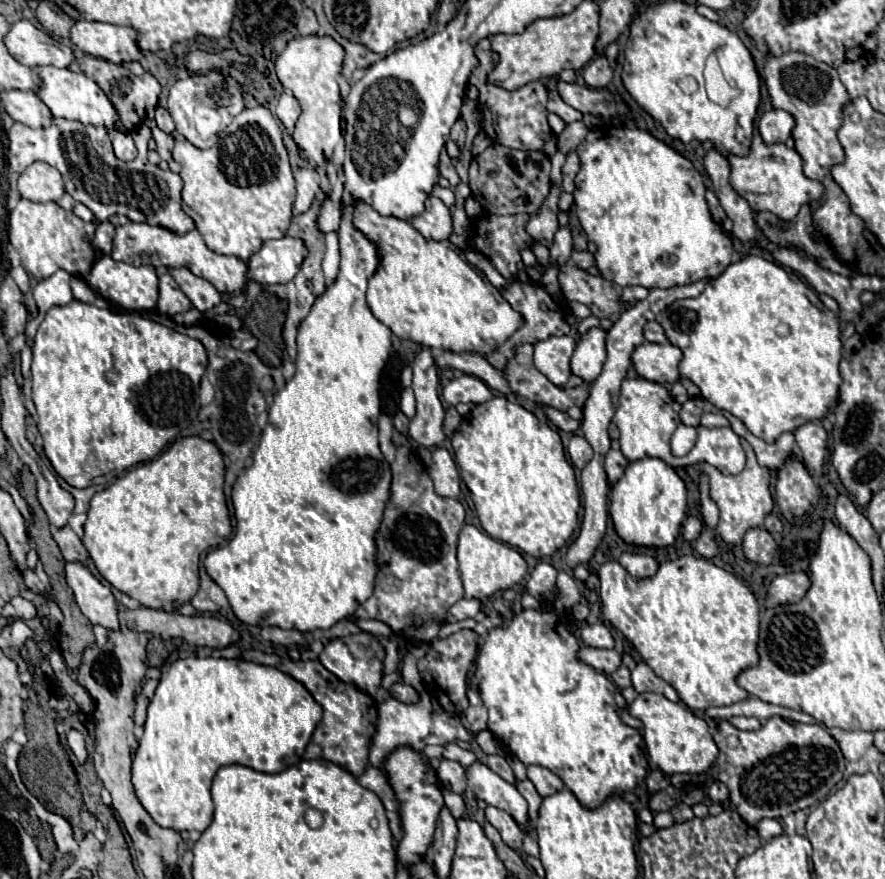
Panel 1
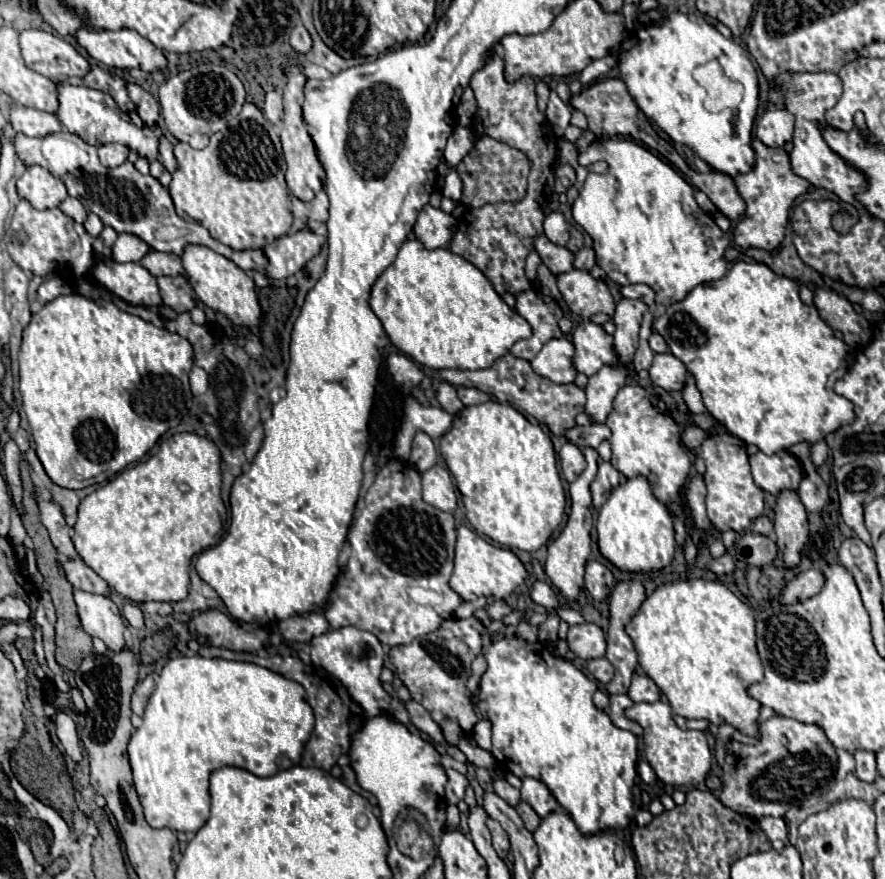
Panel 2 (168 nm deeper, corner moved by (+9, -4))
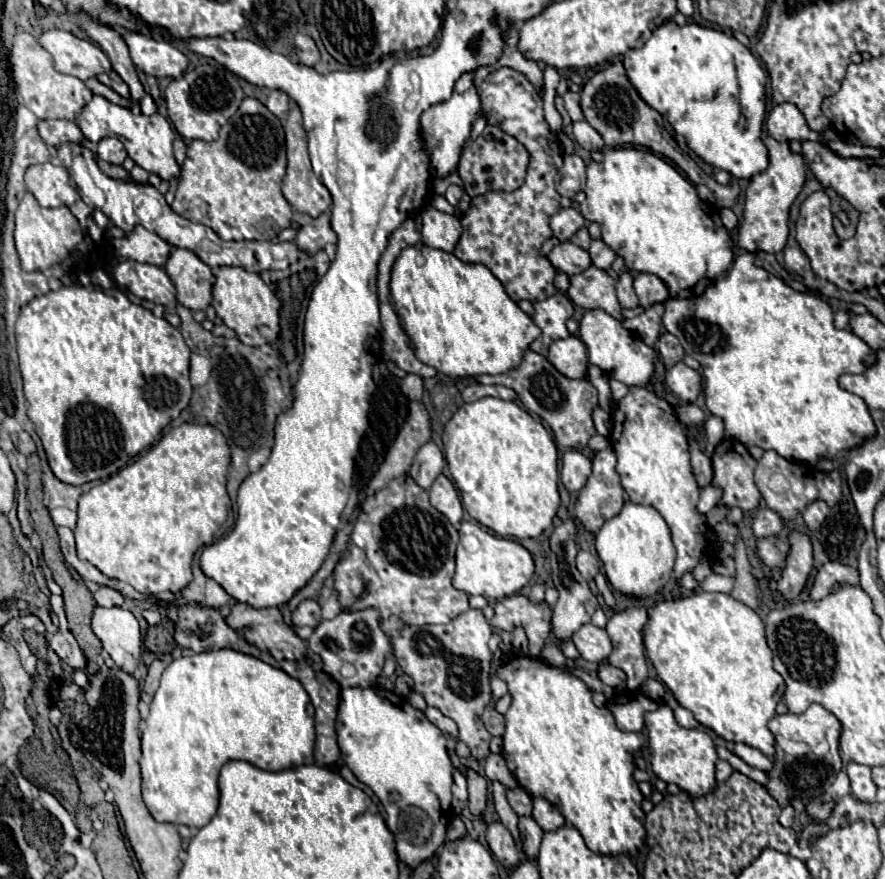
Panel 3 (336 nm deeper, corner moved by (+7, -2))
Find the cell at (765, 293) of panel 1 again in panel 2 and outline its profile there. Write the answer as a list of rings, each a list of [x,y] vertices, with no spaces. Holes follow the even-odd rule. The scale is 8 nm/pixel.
[[[736,261],[732,265],[732,269],[718,281],[706,283],[706,285],[698,285],[696,289],[692,289],[692,293],[686,295],[686,299],[672,303],[666,313],[662,317],[658,317],[654,321],[654,329],[664,337],[666,345],[670,347],[672,355],[676,355],[678,359],[682,359],[682,363],[686,365],[686,369],[694,375],[696,379],[696,387],[702,393],[702,401],[706,405],[706,411],[716,417],[732,435],[736,435],[738,439],[742,439],[746,445],[756,445],[762,453],[772,455],[780,449],[788,449],[800,441],[808,441],[808,443],[816,443],[820,439],[824,439],[828,433],[836,431],[840,425],[850,423],[854,419],[854,409],[852,403],[840,395],[834,393],[834,383],[848,371],[848,367],[852,365],[854,357],[852,357],[852,349],[848,349],[848,345],[842,339],[836,339],[832,329],[820,319],[816,307],[806,307],[800,297],[798,297],[798,285],[796,281],[776,275],[770,267],[762,265],[762,263],[746,263],[746,261]]]

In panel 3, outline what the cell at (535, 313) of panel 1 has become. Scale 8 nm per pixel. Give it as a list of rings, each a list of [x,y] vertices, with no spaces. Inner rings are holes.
[[[558,291],[556,295],[534,303],[534,309],[536,313],[532,319],[542,329],[542,337],[536,339],[530,349],[540,355],[546,355],[552,341],[566,339],[570,335],[566,329],[566,321],[574,315],[574,305],[568,295]]]

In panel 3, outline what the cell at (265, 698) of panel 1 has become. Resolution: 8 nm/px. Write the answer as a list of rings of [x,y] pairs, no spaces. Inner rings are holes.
[[[183,649],[180,659],[174,659],[162,673],[160,679],[160,687],[152,699],[150,705],[150,715],[146,719],[146,731],[142,733],[142,797],[146,807],[150,809],[150,813],[154,815],[156,821],[166,821],[166,823],[174,823],[174,825],[188,825],[188,827],[204,827],[216,813],[218,809],[218,775],[224,763],[232,761],[232,759],[242,759],[248,761],[264,771],[282,771],[282,769],[290,769],[290,767],[298,767],[298,765],[310,765],[312,759],[312,751],[314,751],[314,707],[310,703],[308,693],[304,691],[302,683],[294,677],[290,677],[288,673],[284,673],[282,669],[276,669],[252,655],[244,655],[240,651],[232,651],[232,649],[220,649],[220,651],[208,651],[208,653],[196,653],[190,649]]]

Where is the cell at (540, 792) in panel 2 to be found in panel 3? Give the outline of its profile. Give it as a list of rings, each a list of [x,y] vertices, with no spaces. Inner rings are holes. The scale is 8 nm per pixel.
[[[536,797],[534,799],[534,811],[532,811],[532,817],[534,817],[534,821],[548,833],[548,831],[556,831],[556,829],[560,829],[566,821],[564,821],[564,817],[562,817],[562,813],[552,805],[552,803],[548,803],[546,799],[540,799],[540,797]]]

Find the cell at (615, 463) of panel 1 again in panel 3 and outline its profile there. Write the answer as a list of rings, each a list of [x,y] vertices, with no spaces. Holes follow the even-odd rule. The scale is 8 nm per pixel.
[[[604,449],[598,451],[592,459],[592,475],[588,479],[588,483],[582,487],[582,491],[578,493],[578,499],[574,503],[574,519],[578,525],[582,525],[588,533],[596,533],[600,531],[600,527],[612,519],[612,515],[620,513],[620,507],[624,505],[624,489],[618,483],[618,475],[616,475],[616,455],[612,449]]]

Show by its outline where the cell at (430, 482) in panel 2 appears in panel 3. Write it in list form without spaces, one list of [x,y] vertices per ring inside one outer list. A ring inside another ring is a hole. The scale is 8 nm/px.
[[[438,475],[438,479],[434,481],[432,489],[430,489],[430,503],[454,525],[454,527],[460,527],[460,519],[462,519],[462,503],[460,503],[460,497],[458,497],[458,491],[454,487],[454,483],[444,477],[444,475]]]

